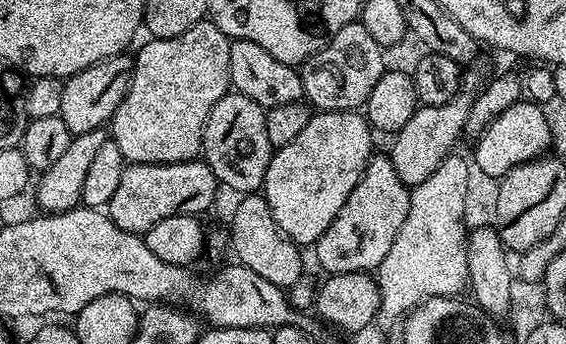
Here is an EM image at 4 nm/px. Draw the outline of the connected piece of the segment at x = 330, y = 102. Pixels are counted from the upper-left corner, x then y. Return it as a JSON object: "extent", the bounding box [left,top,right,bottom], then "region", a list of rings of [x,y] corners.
{"extent":[299,20,387,111],"region":[[[358,20],[347,24],[328,42],[321,51],[303,63],[299,73],[305,89],[305,98],[314,111],[356,110],[365,105],[367,96],[371,96],[371,88],[379,84],[379,76],[383,76],[387,63],[383,48],[371,40],[367,28]]]}

